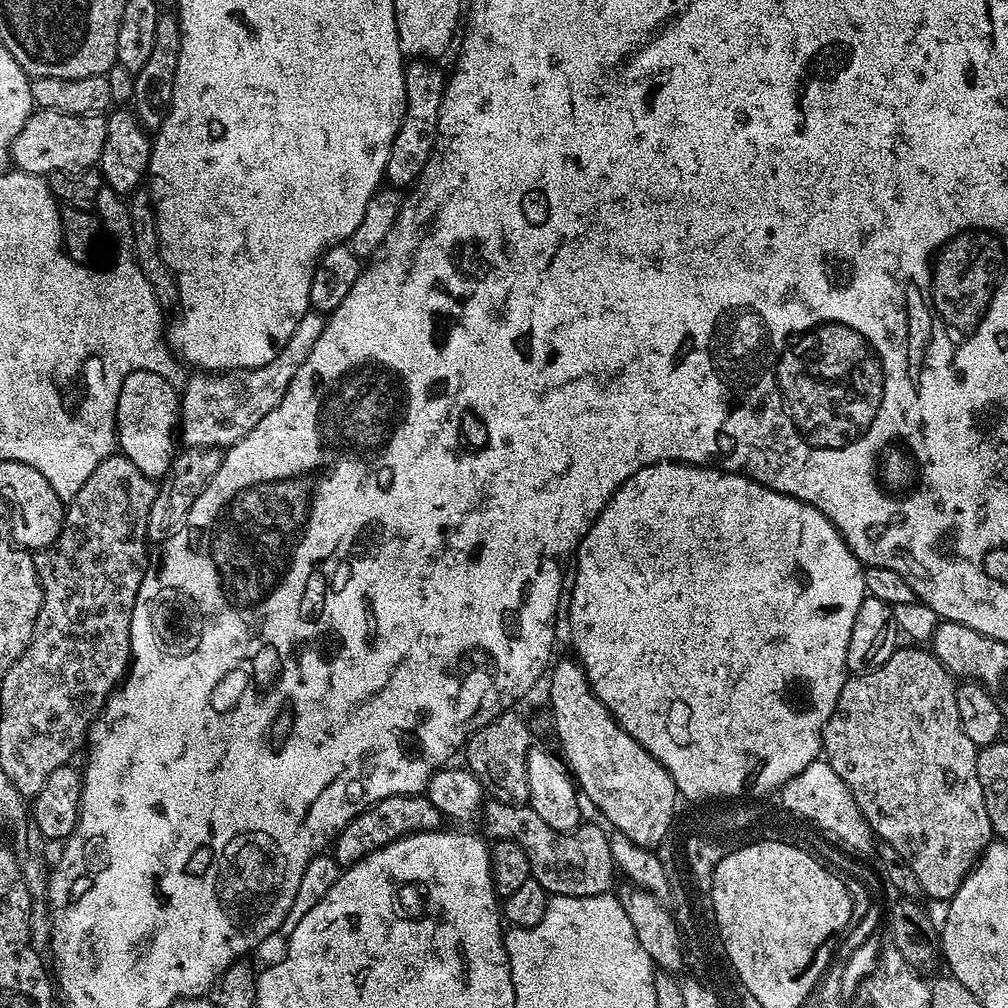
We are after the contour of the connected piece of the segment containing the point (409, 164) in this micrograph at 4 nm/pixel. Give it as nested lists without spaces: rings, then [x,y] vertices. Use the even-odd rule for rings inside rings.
[[[416,58],[404,70],[404,89],[406,90],[404,117],[398,134],[388,149],[386,169],[387,183],[400,190],[407,189],[416,183],[436,145],[438,118],[446,83],[446,72],[436,64],[439,63],[428,58]]]

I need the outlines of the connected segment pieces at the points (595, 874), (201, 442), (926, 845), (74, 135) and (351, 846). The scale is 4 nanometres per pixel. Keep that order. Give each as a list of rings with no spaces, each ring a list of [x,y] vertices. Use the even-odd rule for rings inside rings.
[[[495,798],[489,800],[489,804],[487,801],[482,808],[485,830],[496,840],[518,842],[522,850],[526,850],[526,858],[530,858],[531,879],[538,881],[552,896],[602,896],[613,891],[612,879],[617,878],[618,869],[616,863],[612,861],[608,832],[605,829],[600,829],[596,824],[584,822],[573,832],[559,832],[546,826],[546,822],[542,822],[542,818],[538,818],[538,814],[534,814],[530,806],[509,804],[506,800]]]
[[[315,310],[307,312],[274,362],[266,362],[266,366],[215,374],[192,374],[196,376],[189,378],[180,396],[178,432],[183,443],[189,448],[224,450],[250,434],[250,430],[254,430],[254,426],[258,426],[258,422],[262,422],[262,418],[266,418],[266,414],[282,402],[290,382],[294,382],[294,374],[298,374],[298,370],[302,370],[302,362],[310,358],[310,350],[314,350],[314,342],[318,342],[322,335],[324,322],[325,317],[321,313]]]
[[[908,646],[912,648],[897,647],[896,651],[882,662],[882,666],[857,671],[849,675],[848,681],[842,686],[842,694],[838,694],[838,702],[834,706],[834,714],[824,727],[822,737],[822,752],[826,757],[828,765],[846,782],[846,786],[852,791],[852,797],[856,805],[862,810],[866,822],[871,826],[873,833],[885,841],[887,847],[892,848],[905,860],[914,870],[914,878],[918,878],[920,891],[932,900],[951,901],[953,894],[960,889],[962,882],[968,877],[975,863],[980,858],[980,853],[988,847],[993,839],[992,823],[990,814],[986,810],[986,798],[982,794],[982,782],[978,782],[978,766],[976,765],[976,754],[978,746],[970,742],[966,730],[962,730],[962,718],[958,718],[958,698],[956,690],[957,681],[951,672],[938,662],[935,654],[924,646]]]
[[[45,108],[33,111],[18,130],[10,149],[10,160],[21,172],[47,177],[53,172],[82,172],[100,163],[102,146],[106,146],[107,119],[103,115],[75,116]]]
[[[427,795],[391,796],[372,804],[359,812],[350,823],[336,835],[334,855],[341,866],[351,866],[366,859],[372,852],[393,844],[395,840],[407,837],[409,834],[432,834],[442,821],[442,813],[433,806]]]

